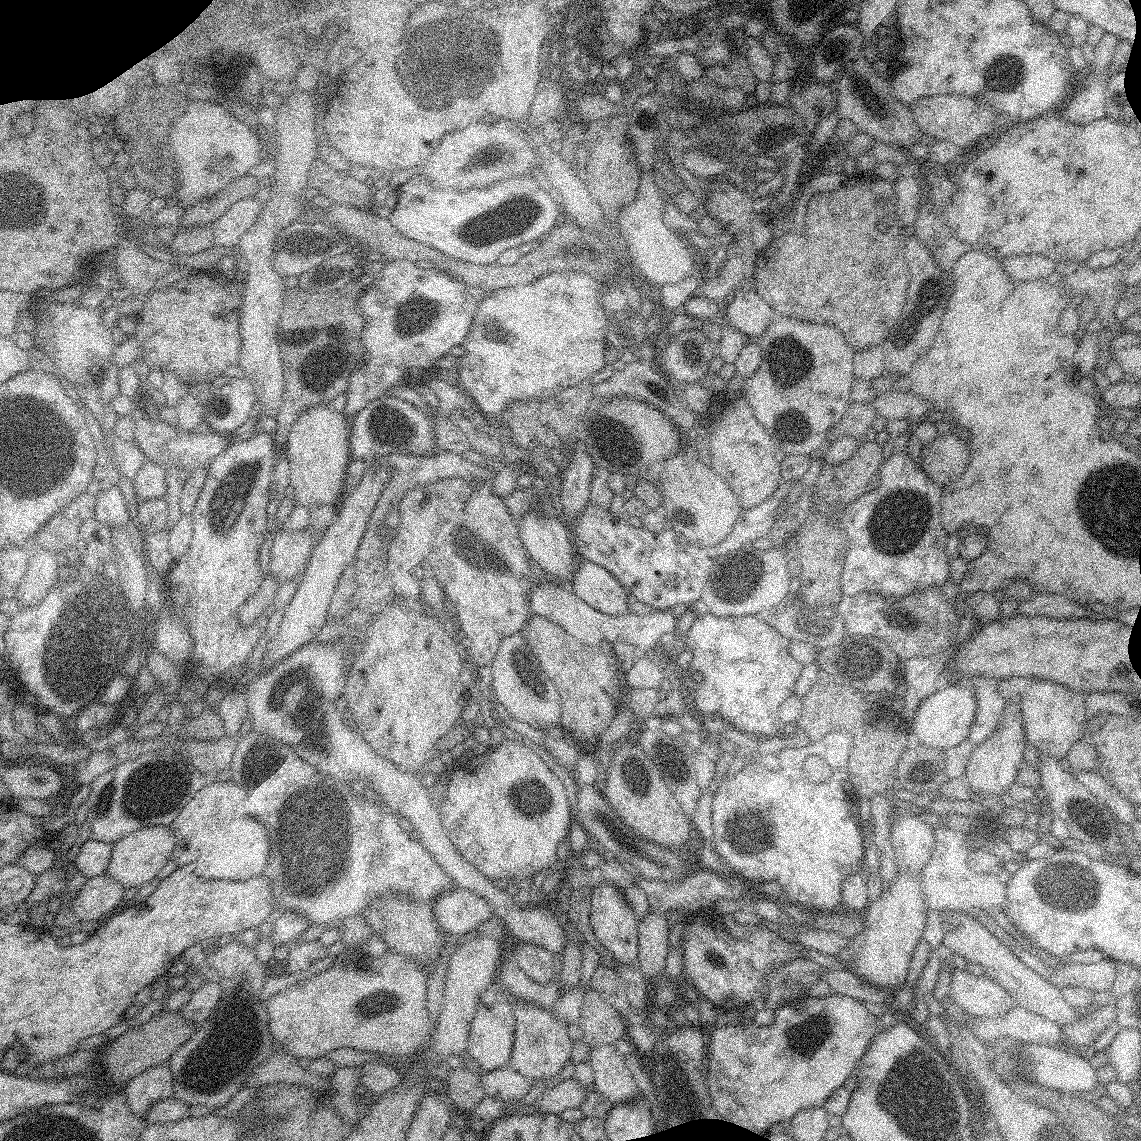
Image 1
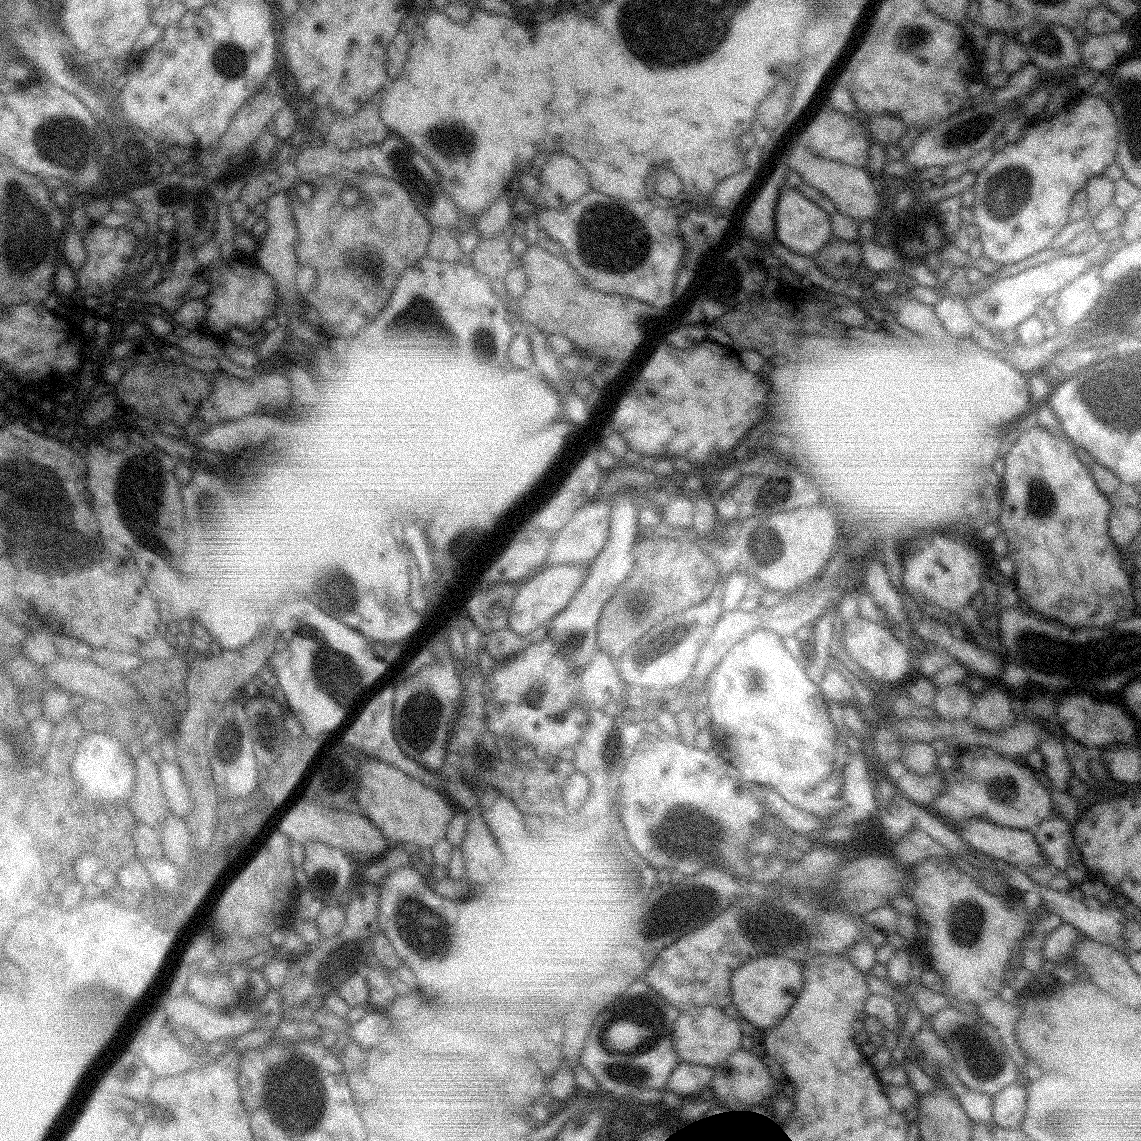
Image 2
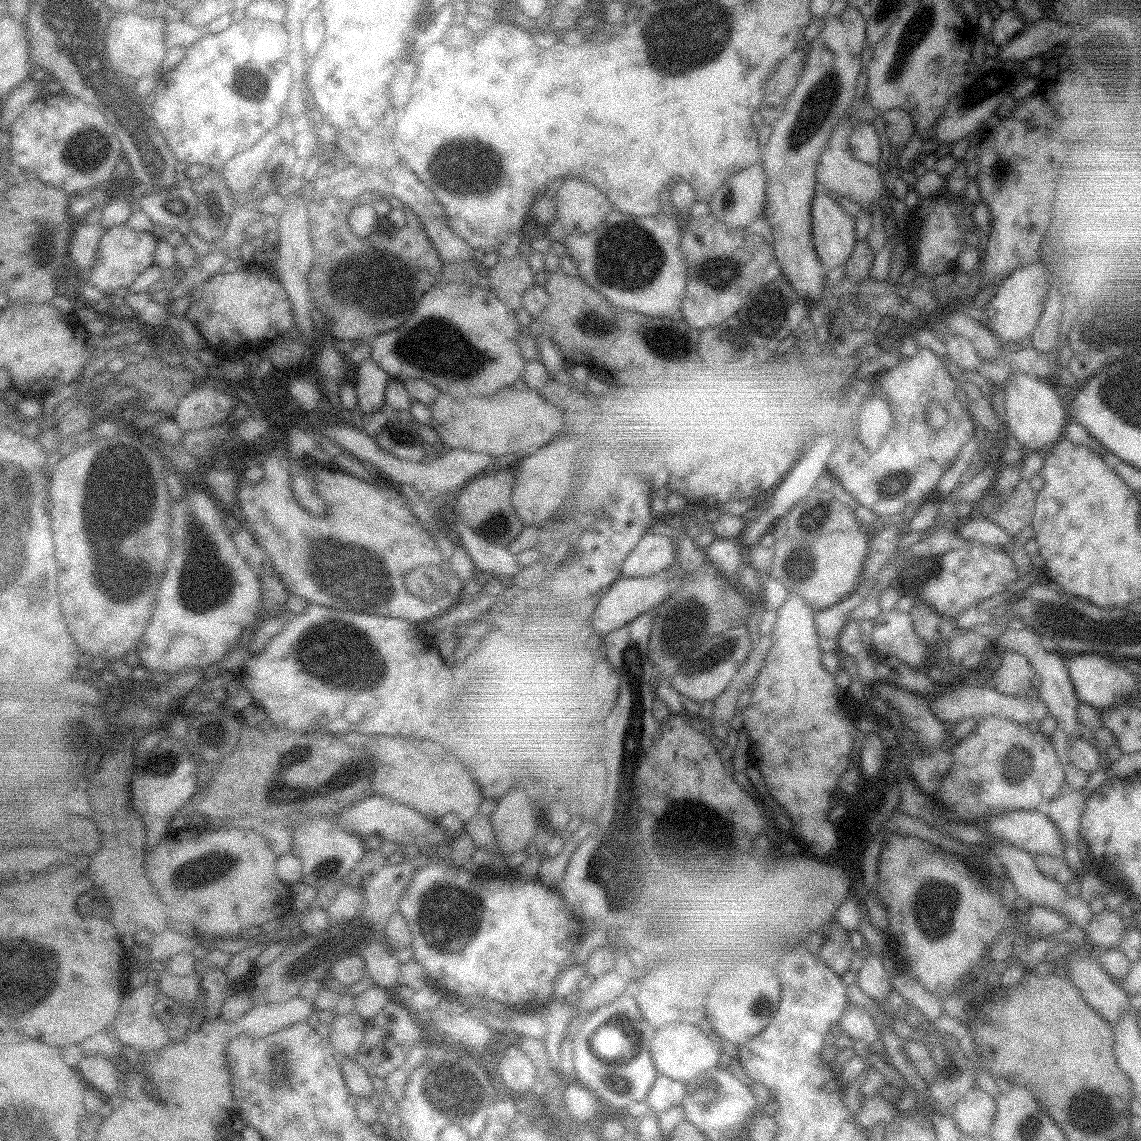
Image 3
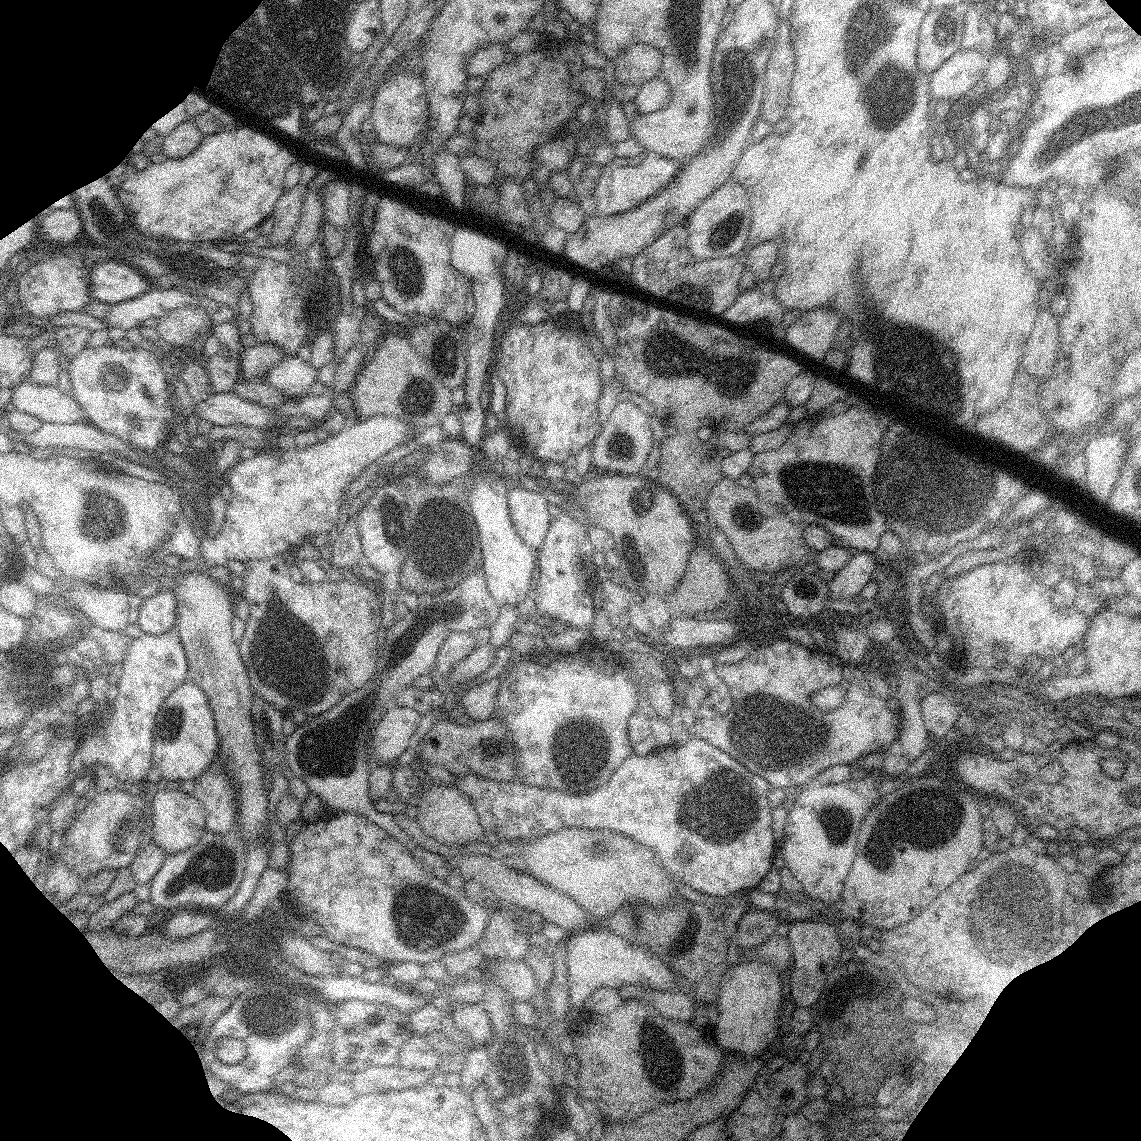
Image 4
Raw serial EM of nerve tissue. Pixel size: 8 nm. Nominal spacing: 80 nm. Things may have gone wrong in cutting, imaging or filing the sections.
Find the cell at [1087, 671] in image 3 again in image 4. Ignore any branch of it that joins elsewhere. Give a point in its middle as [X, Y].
[116, 282]

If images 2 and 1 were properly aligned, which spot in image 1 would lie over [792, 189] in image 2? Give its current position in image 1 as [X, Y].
[986, 692]

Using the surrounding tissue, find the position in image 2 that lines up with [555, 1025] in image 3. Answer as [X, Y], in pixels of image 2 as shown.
[566, 1024]

